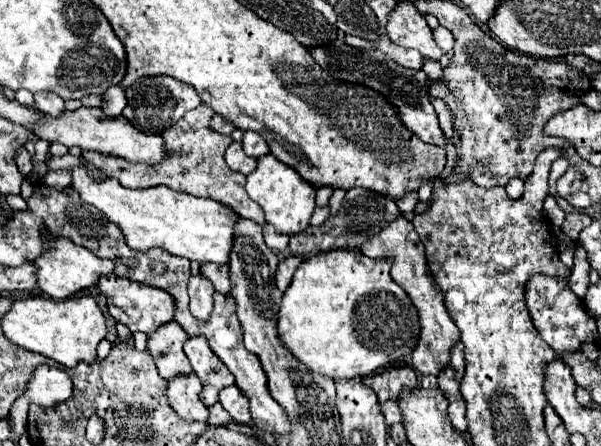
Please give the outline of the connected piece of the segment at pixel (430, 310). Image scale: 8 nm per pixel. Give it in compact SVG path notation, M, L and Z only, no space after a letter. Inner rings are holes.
M398 216L394 222L390 222L380 234L372 236L368 242L364 242L360 246L364 256L370 258L394 258L392 264L392 278L396 284L400 284L408 296L412 298L414 306L418 308L420 314L420 324L422 324L422 332L420 332L420 342L412 352L412 366L416 372L422 374L438 374L442 370L442 366L446 366L446 360L450 360L450 346L454 346L454 342L460 340L460 330L456 328L456 324L450 320L448 310L444 306L444 296L440 292L440 288L436 286L436 282L432 280L432 276L428 274L428 266L426 266L426 256L424 256L424 246L412 226L412 222L408 222L404 216Z

